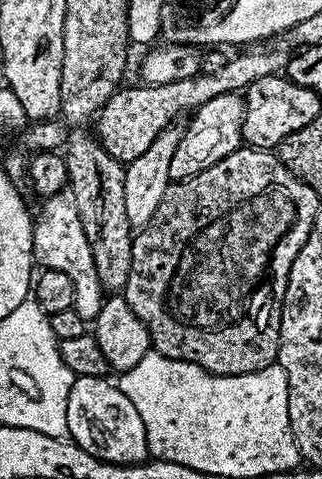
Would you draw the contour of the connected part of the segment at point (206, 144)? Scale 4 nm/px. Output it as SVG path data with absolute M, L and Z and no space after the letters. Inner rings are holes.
M226 93L204 103L193 115L189 125L182 132L180 143L176 147L175 156L169 166L171 182L182 182L190 179L196 173L210 168L216 161L222 160L241 146L242 127L245 111L243 98L236 93Z

